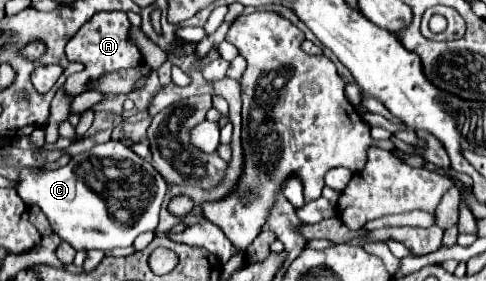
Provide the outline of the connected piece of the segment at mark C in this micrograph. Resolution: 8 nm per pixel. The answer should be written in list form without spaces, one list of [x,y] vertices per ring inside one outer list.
[[[107,141],[95,145],[91,151],[73,155],[67,165],[57,169],[21,167],[17,177],[17,195],[23,199],[23,203],[27,207],[39,207],[51,223],[53,233],[59,235],[61,241],[69,243],[75,251],[109,251],[115,247],[131,247],[137,235],[145,231],[155,231],[165,191],[167,183],[161,177],[161,173],[153,169],[149,161],[137,157],[127,145],[115,141]]]

